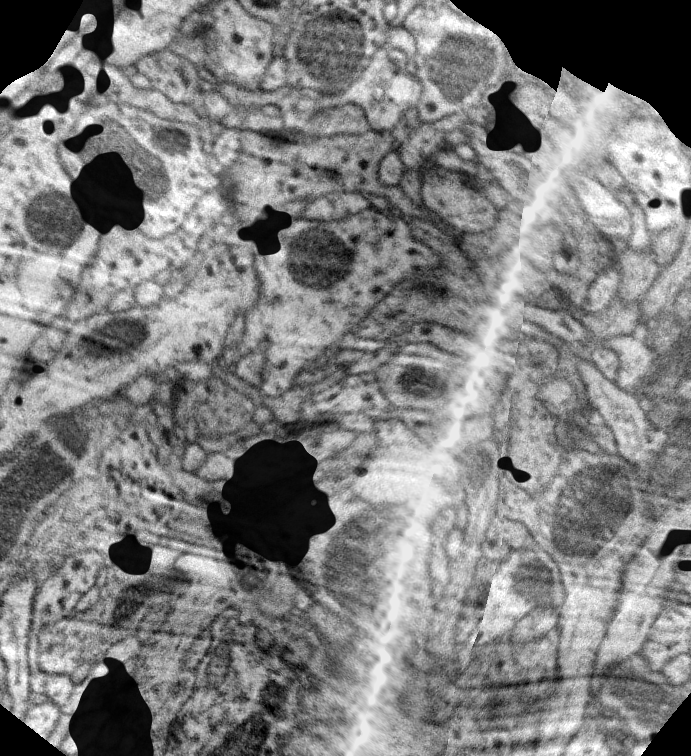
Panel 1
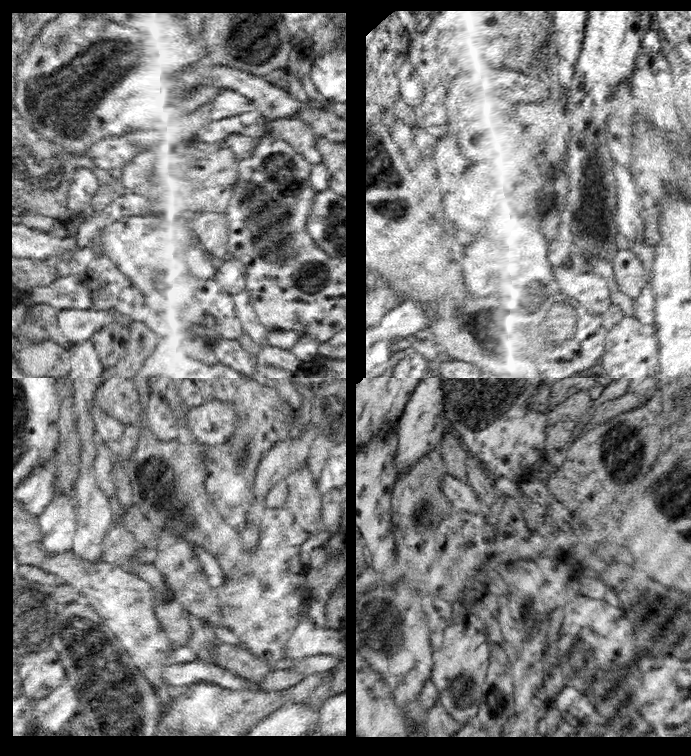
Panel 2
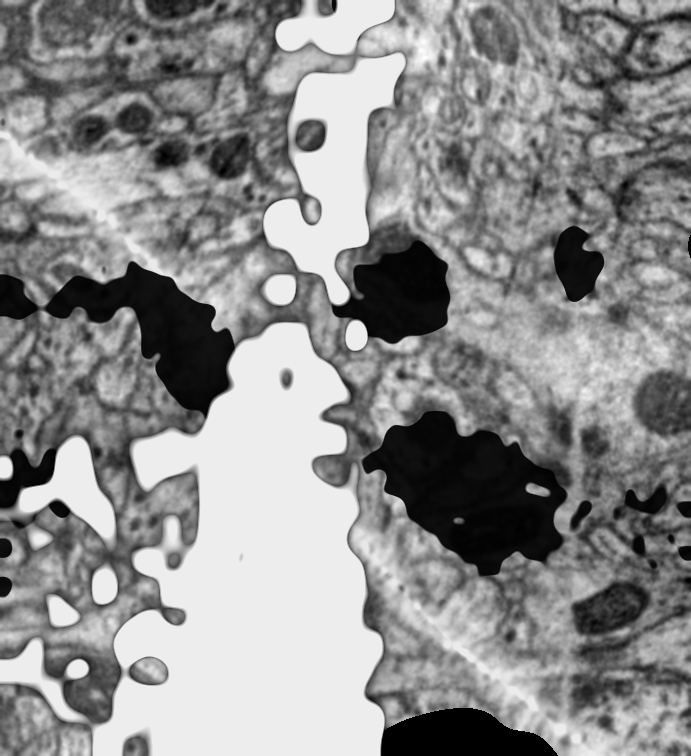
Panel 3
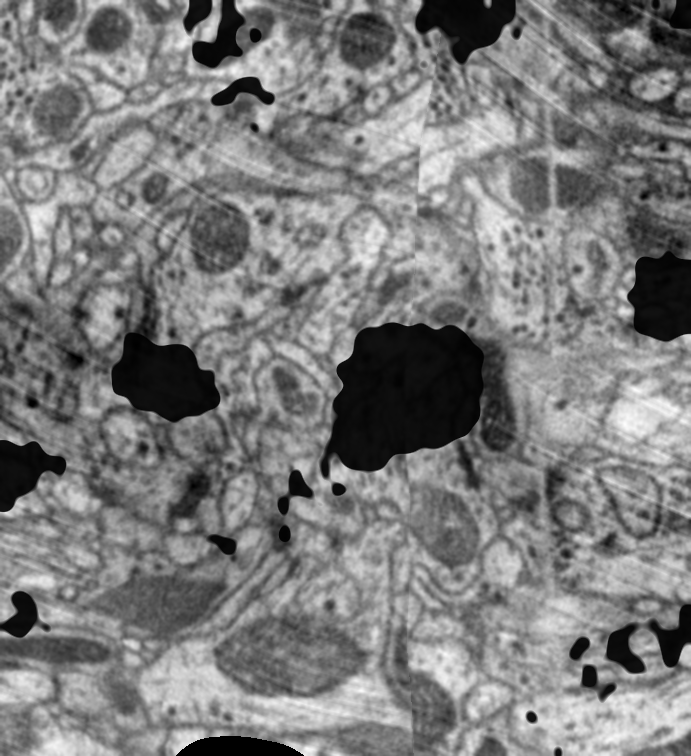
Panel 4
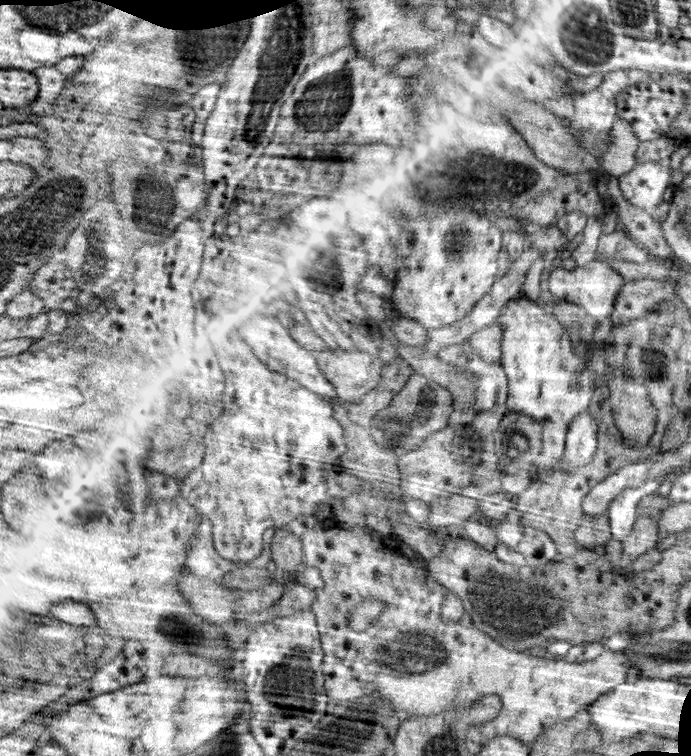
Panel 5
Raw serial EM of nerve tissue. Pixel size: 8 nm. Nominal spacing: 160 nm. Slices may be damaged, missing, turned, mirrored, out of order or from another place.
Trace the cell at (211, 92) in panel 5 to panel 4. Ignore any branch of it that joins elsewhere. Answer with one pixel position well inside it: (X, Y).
(479, 79)

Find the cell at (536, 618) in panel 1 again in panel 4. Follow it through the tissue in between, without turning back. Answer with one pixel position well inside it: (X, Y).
(486, 698)

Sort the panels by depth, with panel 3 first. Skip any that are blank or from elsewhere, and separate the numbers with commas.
3, 2, 1, 4, 5

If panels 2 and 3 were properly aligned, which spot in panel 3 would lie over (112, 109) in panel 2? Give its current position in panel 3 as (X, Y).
(246, 284)

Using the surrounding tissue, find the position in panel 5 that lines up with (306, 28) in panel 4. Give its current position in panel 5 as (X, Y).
(381, 62)

